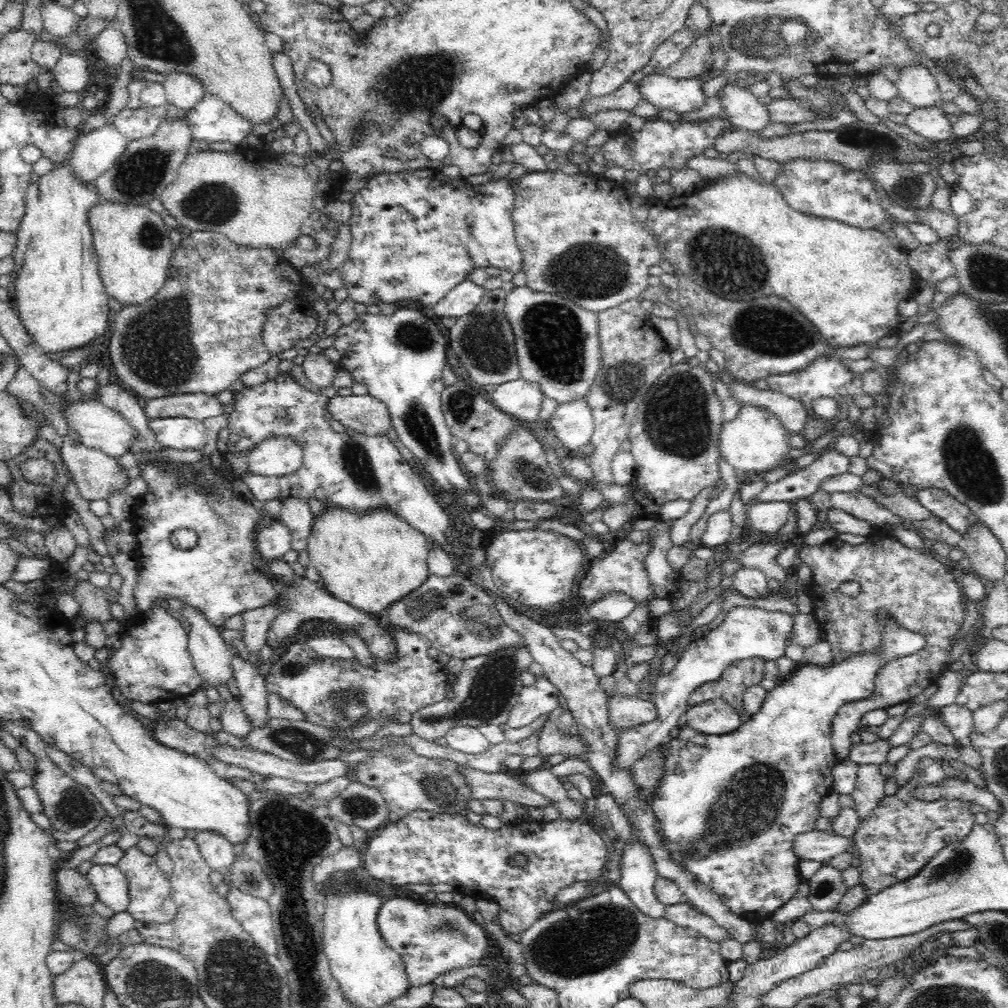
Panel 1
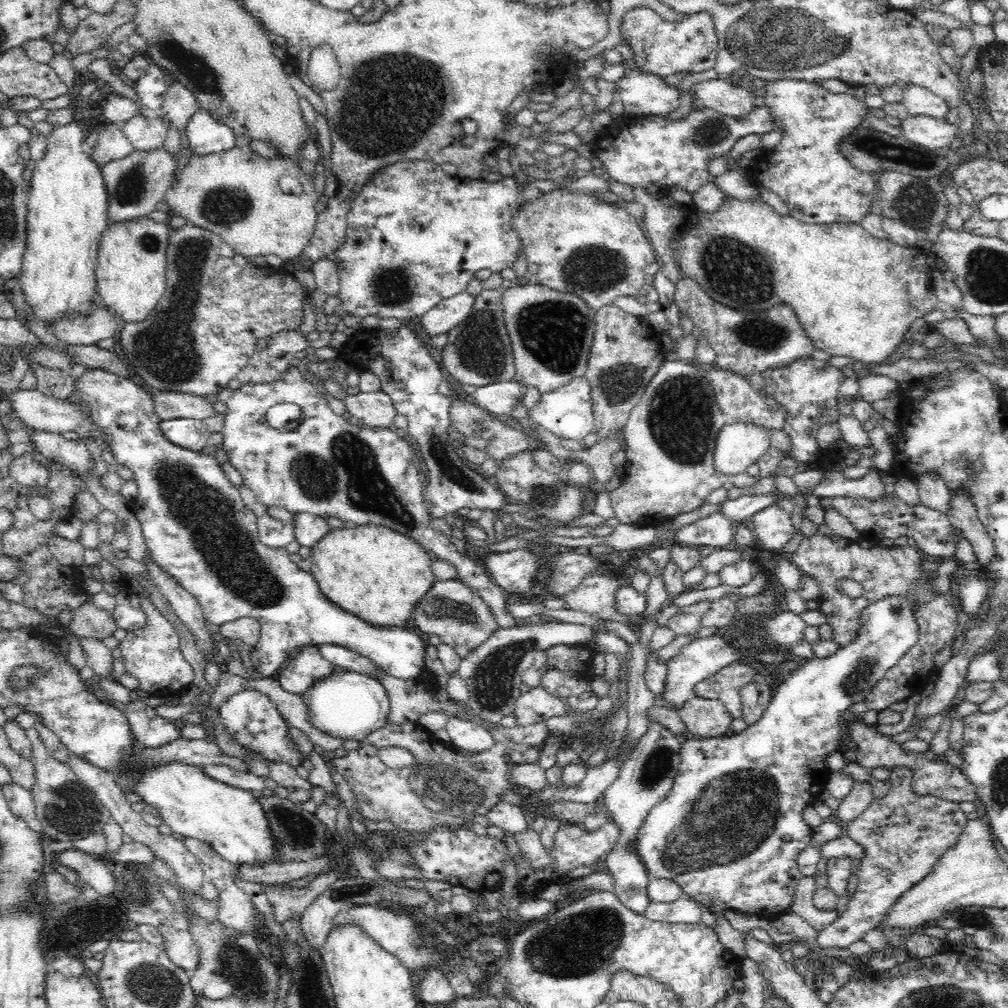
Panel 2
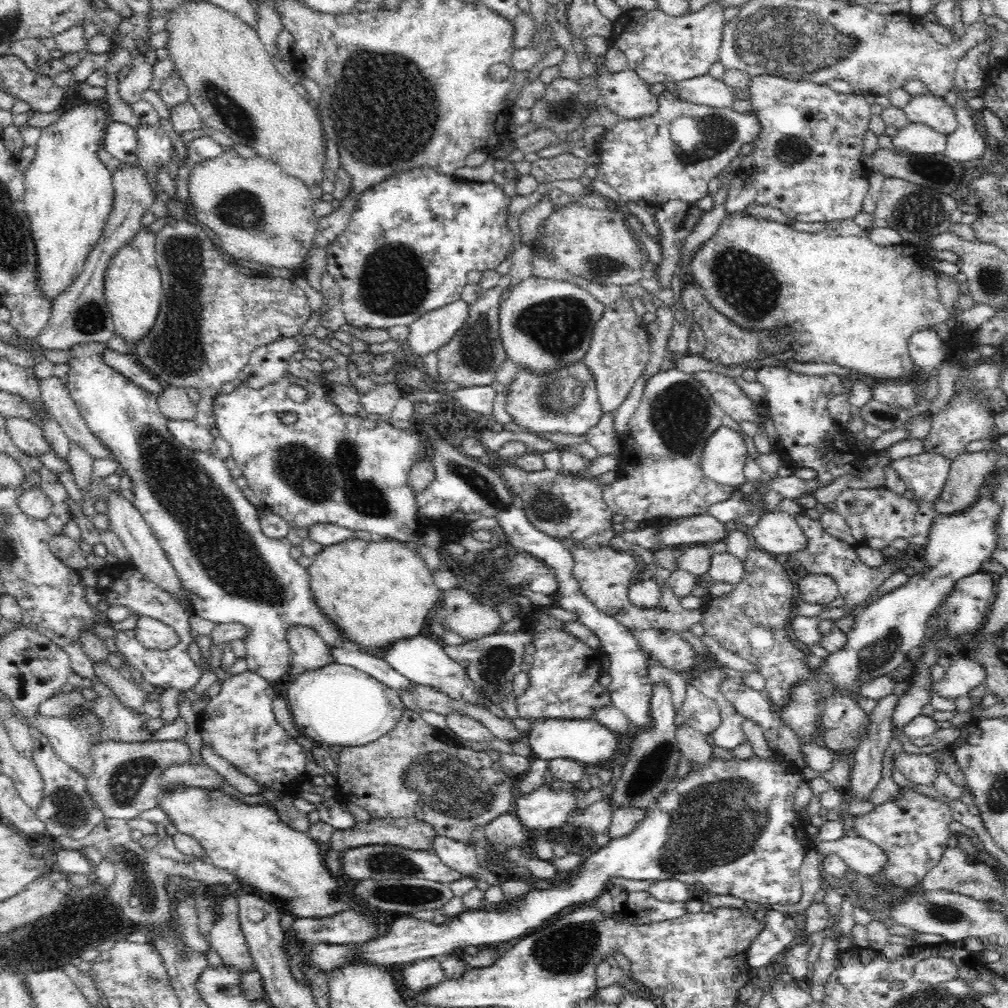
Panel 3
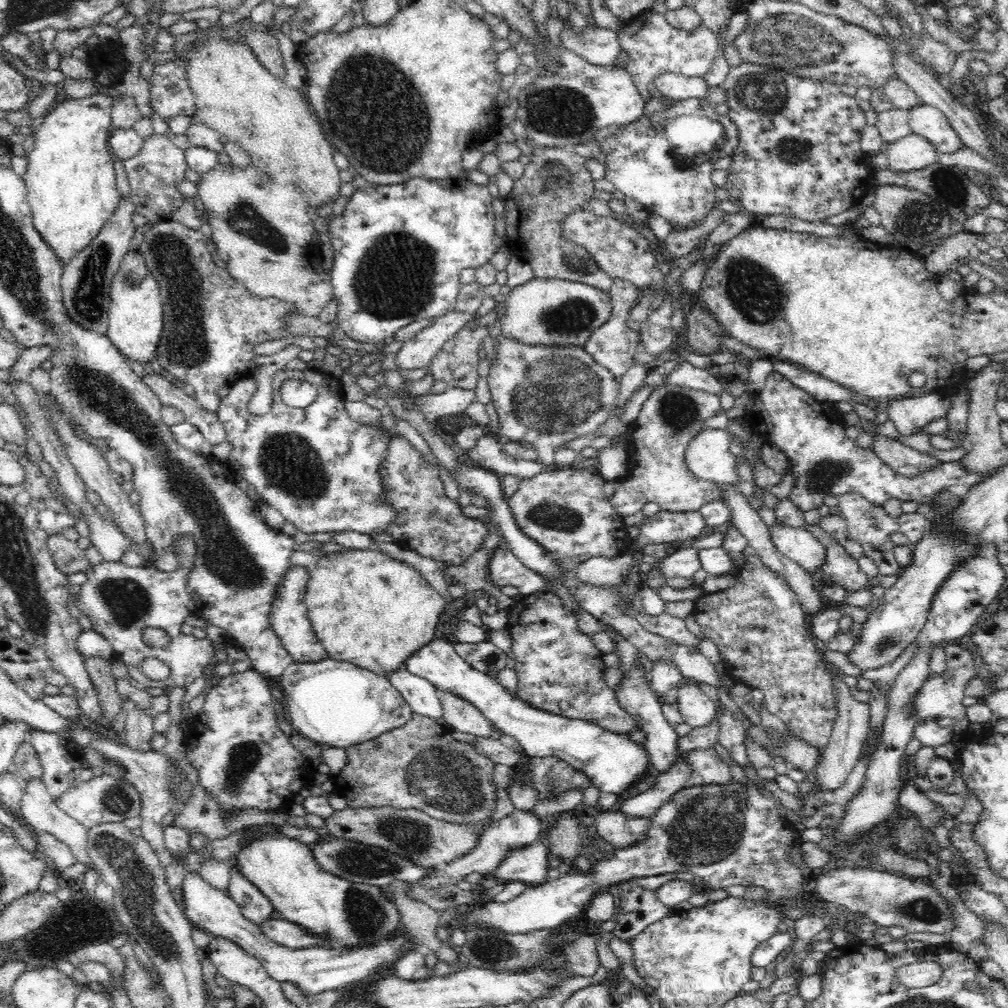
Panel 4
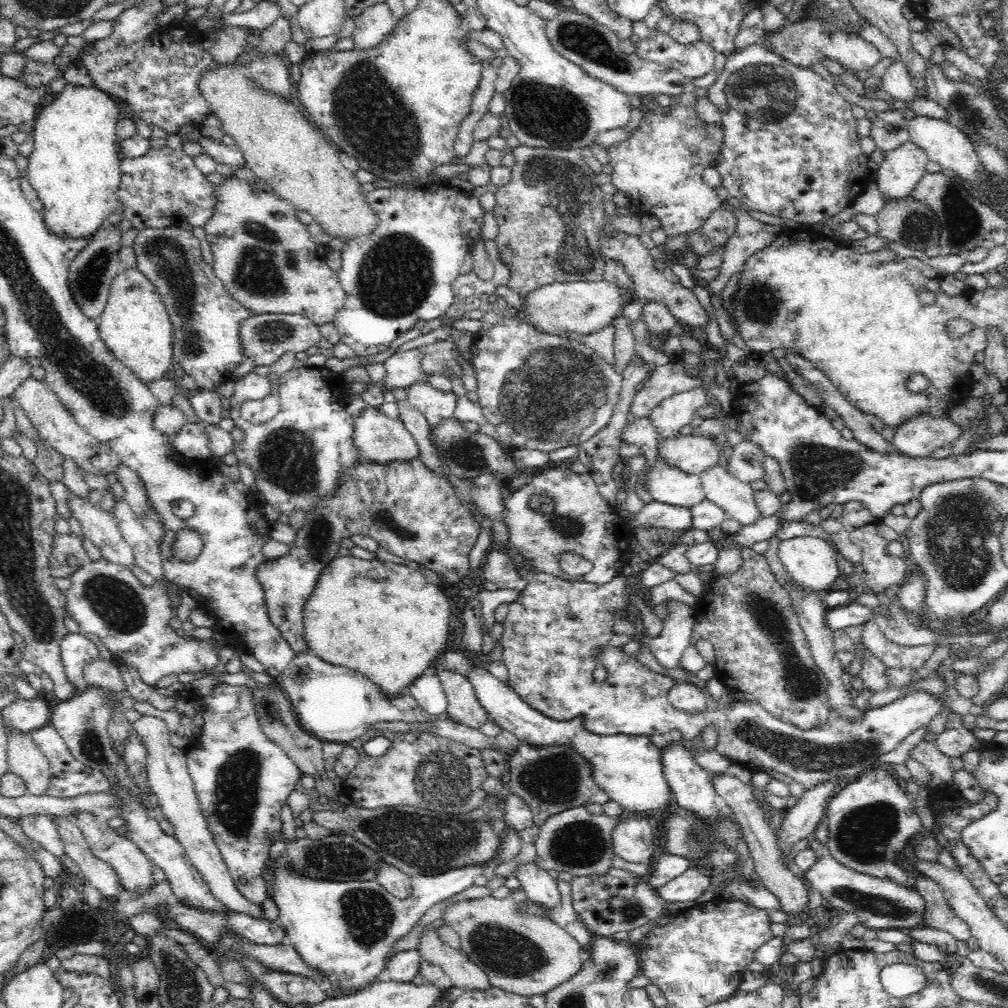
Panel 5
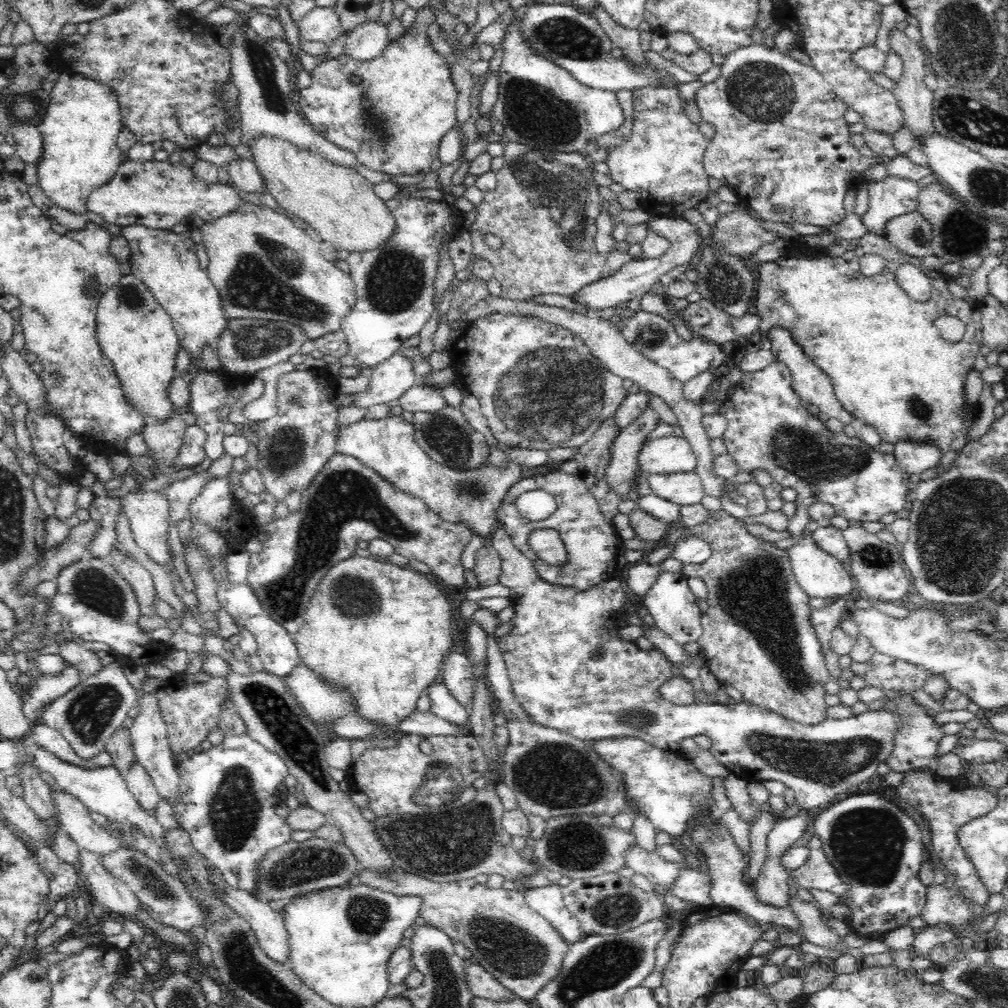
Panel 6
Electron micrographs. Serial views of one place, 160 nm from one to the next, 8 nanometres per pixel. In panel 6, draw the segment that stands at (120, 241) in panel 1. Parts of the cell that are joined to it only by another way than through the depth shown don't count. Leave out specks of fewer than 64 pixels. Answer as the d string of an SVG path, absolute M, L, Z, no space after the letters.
M123 276L100 298L96 314L96 336L102 353L113 363L121 381L124 397L148 422L165 421L174 410L168 400L168 385L176 374L179 338L172 319L157 302L156 296L140 278Z

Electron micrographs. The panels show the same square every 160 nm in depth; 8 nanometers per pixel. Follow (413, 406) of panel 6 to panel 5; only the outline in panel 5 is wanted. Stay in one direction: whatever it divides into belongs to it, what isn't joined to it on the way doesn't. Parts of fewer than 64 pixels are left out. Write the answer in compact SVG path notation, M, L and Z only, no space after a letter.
M420 381L407 389L407 399L426 417L429 430L442 424L444 420L455 418L454 410L458 395L453 391L437 390L428 382Z

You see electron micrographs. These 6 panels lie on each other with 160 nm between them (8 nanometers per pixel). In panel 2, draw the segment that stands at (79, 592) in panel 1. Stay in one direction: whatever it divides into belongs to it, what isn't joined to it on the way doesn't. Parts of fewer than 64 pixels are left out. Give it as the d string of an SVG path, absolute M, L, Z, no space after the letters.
M92 601L83 602L74 612L68 627L57 625L58 633L71 632L78 637L96 637L103 640L117 629L112 612L102 610Z

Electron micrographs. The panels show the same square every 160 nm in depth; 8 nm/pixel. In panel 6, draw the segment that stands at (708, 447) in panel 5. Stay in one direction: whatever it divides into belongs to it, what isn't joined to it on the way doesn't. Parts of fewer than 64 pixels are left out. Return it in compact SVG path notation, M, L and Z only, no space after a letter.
M675 434L657 438L642 446L637 464L640 473L655 474L685 473L695 470L696 453L684 437Z

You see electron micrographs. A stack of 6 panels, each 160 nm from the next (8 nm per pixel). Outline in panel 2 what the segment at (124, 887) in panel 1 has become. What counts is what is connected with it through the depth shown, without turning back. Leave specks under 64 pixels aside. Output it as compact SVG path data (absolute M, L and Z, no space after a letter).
M71 849L54 855L55 864L67 866L77 872L78 884L89 884L99 896L110 898L116 892L114 874L108 869L106 860Z

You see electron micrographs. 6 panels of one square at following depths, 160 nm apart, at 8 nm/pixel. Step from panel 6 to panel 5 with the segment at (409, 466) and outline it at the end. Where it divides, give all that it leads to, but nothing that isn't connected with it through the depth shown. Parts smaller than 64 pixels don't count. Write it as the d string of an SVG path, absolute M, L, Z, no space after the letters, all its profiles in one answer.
M366 405L358 416L353 417L353 425L352 441L360 453L360 460L364 462L386 464L398 461L403 463L420 457L416 441L404 427L400 418L392 419L380 413L376 407Z

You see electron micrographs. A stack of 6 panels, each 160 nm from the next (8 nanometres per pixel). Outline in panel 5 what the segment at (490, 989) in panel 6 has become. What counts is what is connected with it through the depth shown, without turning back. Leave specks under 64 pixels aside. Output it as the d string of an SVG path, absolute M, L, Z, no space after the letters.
M430 924L425 926L419 940L417 949L421 958L443 968L458 992L466 989L484 991L491 987L486 972L474 964L462 950L443 943L438 930L431 928Z

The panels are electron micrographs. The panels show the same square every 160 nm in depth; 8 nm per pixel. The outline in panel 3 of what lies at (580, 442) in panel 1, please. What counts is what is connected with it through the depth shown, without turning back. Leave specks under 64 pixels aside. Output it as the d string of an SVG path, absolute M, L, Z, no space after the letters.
M583 361L549 371L546 375L536 375L519 367L516 380L506 387L511 390L507 396L506 412L518 426L533 432L561 432L582 436L596 426L603 415L596 381Z

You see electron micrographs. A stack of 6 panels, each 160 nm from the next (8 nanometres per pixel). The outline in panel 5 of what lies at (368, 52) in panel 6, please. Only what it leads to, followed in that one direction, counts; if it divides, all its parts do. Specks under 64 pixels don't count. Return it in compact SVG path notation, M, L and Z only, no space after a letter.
M386 1L369 6L357 17L352 36L354 49L363 51L378 46L387 34L396 31L397 21L393 19L392 11Z

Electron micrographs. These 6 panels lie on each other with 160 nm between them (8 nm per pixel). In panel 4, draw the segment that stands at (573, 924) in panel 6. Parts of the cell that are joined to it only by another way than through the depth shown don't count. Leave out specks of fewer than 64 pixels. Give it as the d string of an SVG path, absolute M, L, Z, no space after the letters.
M535 843L531 846L526 846L522 850L512 850L508 852L508 856L502 860L494 870L491 876L496 878L496 881L520 881L529 885L539 885L548 880L548 850L542 843Z

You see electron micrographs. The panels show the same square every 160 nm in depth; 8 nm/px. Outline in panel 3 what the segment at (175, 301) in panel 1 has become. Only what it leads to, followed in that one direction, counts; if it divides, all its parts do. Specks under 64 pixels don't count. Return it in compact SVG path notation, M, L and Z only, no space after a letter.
M172 222L164 226L157 234L156 238L156 263L161 273L161 280L163 281L163 297L161 298L162 308L159 310L158 317L156 317L155 325L148 331L148 334L141 338L141 341L136 343L136 356L138 360L153 373L153 376L162 384L166 386L177 386L178 388L196 388L199 392L200 400L197 402L197 410L195 421L204 427L215 426L216 417L213 413L213 406L216 396L220 393L220 388L227 382L238 383L239 373L244 369L244 366L249 362L249 354L256 350L256 348L273 343L274 341L290 338L296 336L300 332L300 328L306 324L308 318L312 314L308 298L304 290L288 278L271 278L263 277L261 274L248 274L247 271L239 269L232 262L226 262L227 255L223 254L221 248L217 248L212 244L212 240L208 238L208 234L204 232L204 228L200 225L190 224L190 222Z

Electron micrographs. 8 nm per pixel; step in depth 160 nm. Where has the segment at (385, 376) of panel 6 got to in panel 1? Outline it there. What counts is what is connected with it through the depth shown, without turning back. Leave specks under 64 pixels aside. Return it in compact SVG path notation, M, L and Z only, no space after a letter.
M469 279L462 281L433 307L434 313L438 317L455 316L458 318L470 315L483 300L484 294L483 286Z

